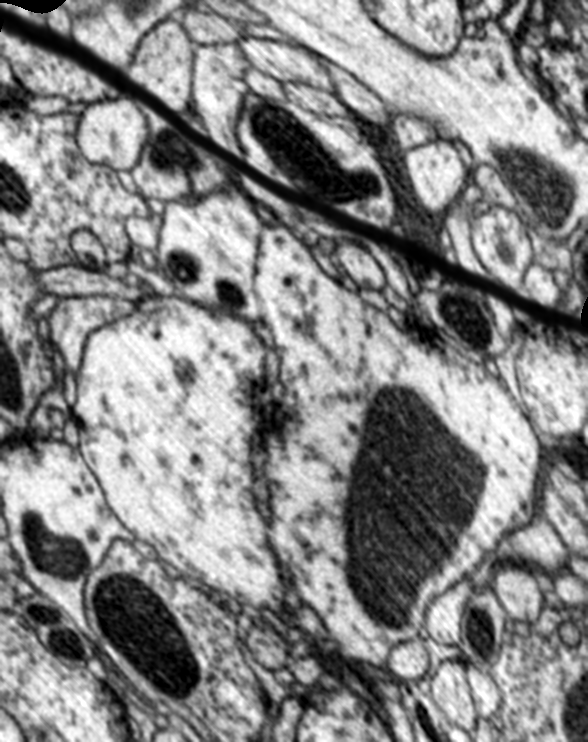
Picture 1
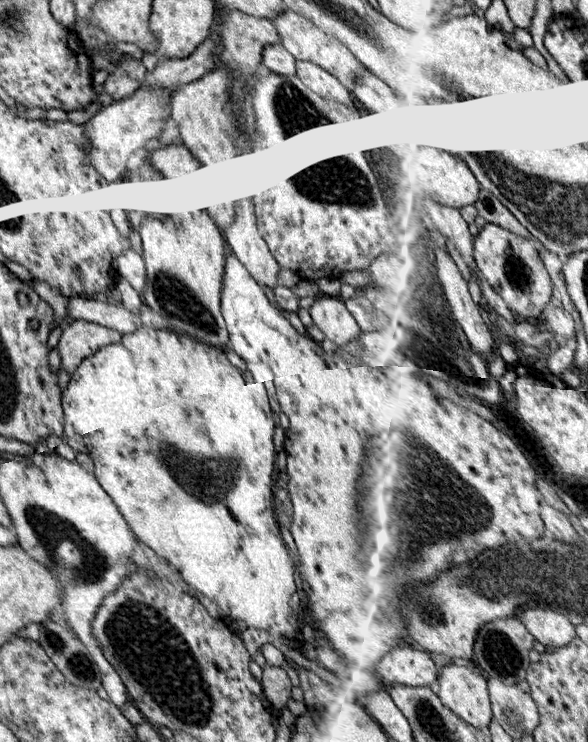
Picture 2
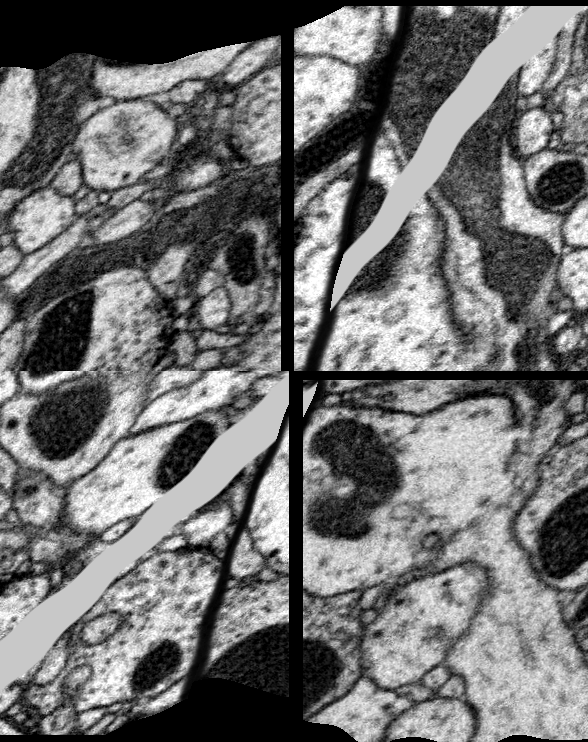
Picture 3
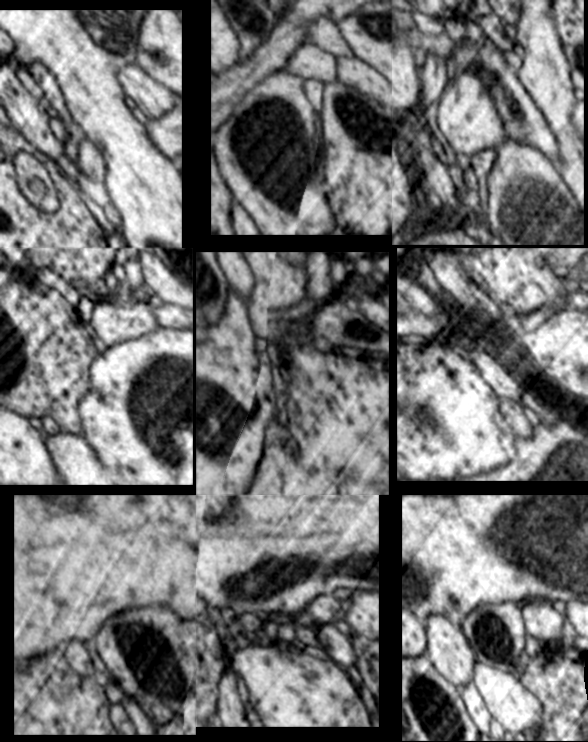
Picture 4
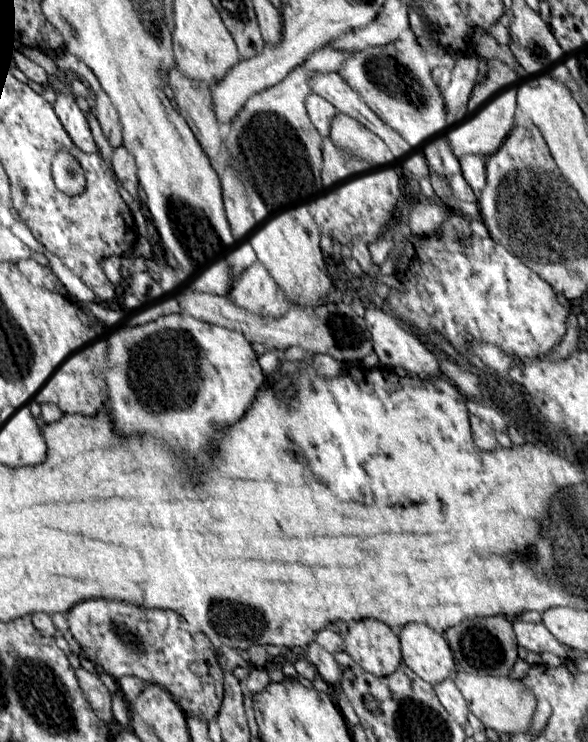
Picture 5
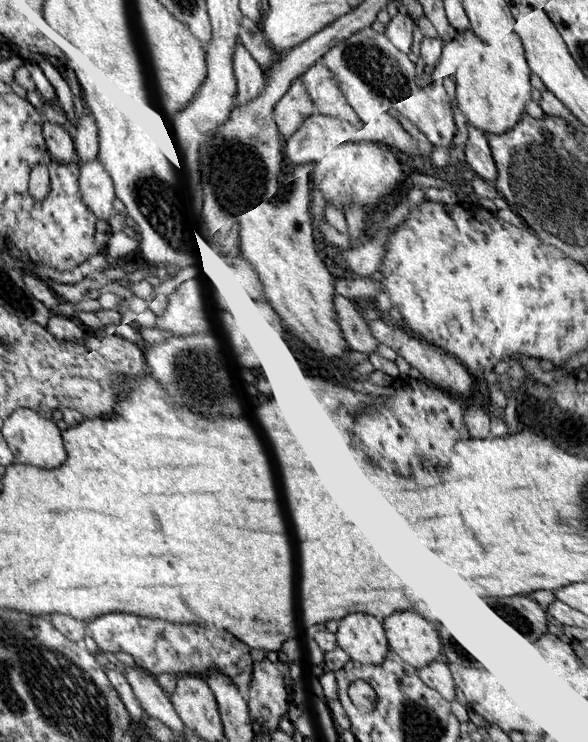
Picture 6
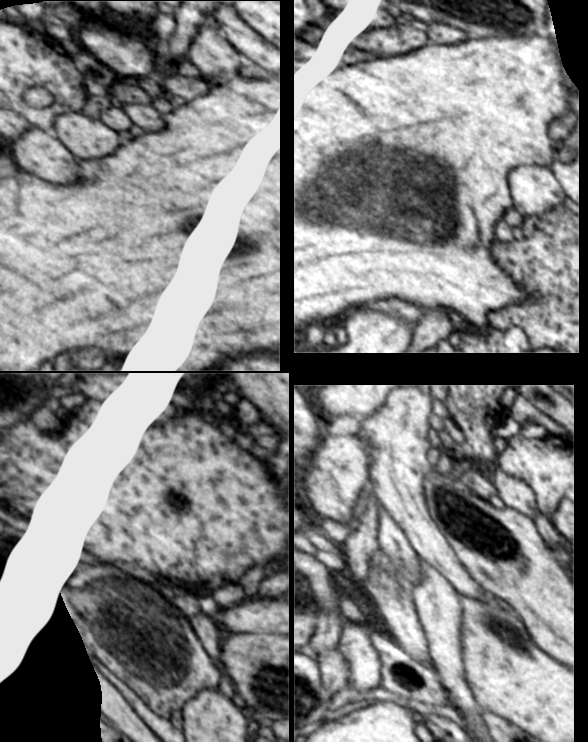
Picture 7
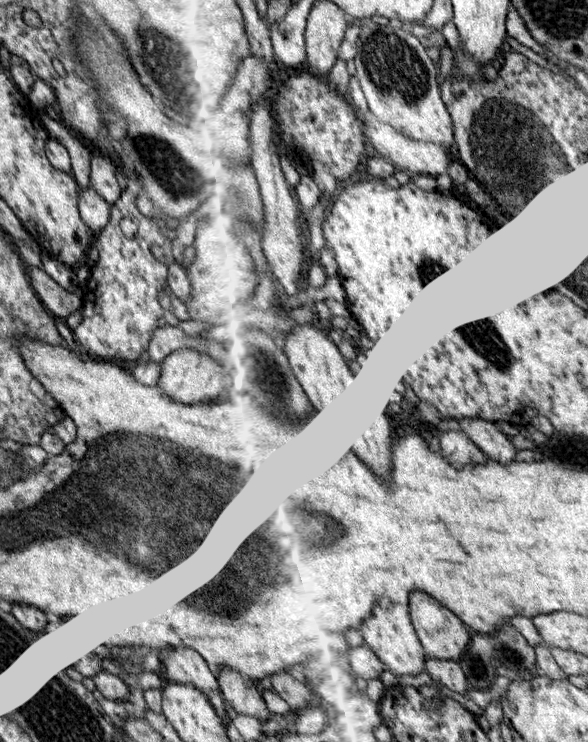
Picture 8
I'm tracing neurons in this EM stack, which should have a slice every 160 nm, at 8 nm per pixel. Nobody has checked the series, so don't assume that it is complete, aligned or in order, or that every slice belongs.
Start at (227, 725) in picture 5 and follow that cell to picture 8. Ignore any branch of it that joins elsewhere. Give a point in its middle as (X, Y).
(242, 692)

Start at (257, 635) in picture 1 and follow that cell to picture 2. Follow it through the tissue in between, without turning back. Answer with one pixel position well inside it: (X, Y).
(277, 686)

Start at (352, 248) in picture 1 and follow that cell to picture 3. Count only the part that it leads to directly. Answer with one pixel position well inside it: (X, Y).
(212, 310)

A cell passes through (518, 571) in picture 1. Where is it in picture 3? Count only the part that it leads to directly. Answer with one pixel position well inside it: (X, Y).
(533, 131)

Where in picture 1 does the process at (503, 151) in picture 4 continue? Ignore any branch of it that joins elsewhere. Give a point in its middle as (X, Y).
(502, 243)

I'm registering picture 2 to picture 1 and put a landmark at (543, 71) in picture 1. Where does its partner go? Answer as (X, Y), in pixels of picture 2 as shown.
(538, 47)

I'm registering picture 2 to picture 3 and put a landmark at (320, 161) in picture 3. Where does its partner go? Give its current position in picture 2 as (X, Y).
(515, 431)

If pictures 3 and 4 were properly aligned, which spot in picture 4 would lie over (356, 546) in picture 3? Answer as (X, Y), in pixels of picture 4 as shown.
(117, 426)

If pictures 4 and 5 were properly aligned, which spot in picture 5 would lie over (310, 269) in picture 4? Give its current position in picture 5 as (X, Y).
(305, 266)

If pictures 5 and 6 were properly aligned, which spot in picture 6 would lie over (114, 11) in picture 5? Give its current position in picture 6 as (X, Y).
(115, 6)

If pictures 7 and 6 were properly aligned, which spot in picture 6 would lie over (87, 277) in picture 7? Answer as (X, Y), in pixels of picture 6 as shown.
(442, 489)

